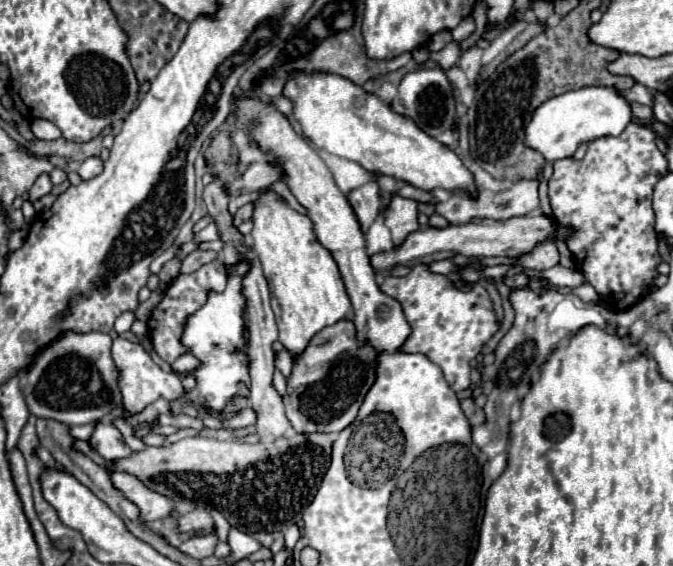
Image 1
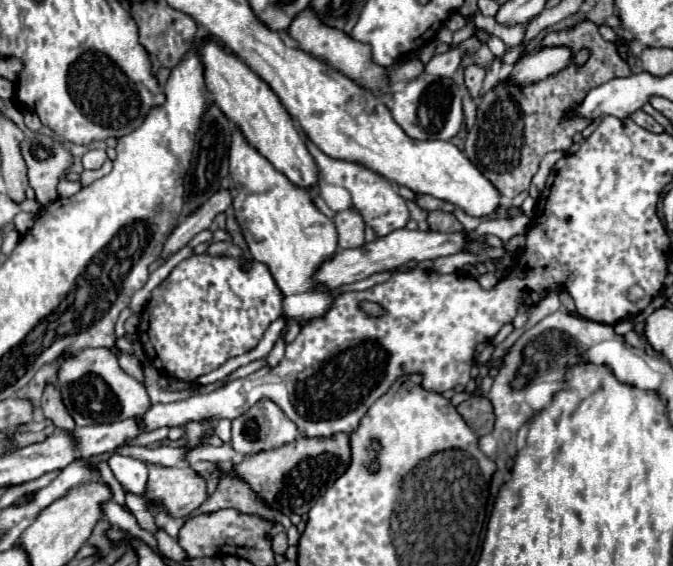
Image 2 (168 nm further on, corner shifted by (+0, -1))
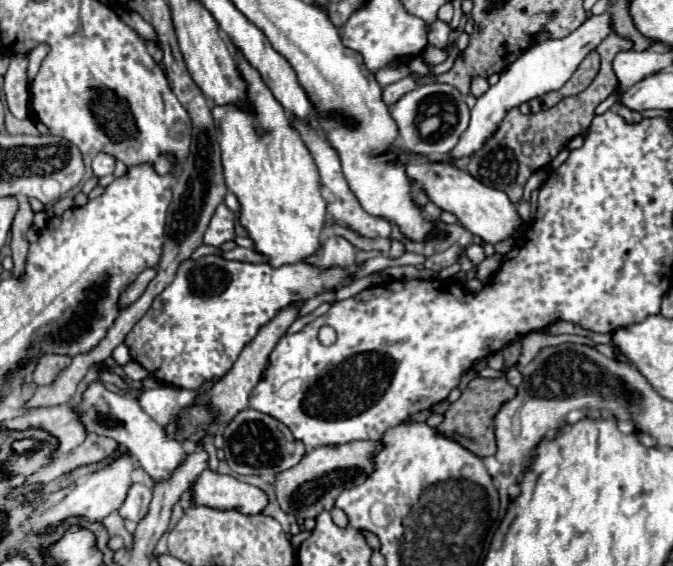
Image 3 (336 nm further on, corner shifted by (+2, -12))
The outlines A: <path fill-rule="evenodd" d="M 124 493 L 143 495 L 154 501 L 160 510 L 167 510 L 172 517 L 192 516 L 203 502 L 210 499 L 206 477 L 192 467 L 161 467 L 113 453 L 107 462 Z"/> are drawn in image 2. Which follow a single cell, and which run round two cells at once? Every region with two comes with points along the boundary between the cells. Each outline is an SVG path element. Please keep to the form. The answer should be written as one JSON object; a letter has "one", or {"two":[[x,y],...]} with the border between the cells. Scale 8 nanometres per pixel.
{"A":{"two":[[149,465],[147,480],[144,495]]}}

